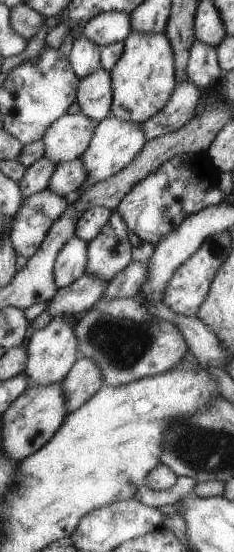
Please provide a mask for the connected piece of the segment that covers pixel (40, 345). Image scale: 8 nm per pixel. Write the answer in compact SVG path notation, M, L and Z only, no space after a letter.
M66 316L52 317L52 321L46 327L32 333L30 341L28 341L27 367L23 372L30 379L29 387L51 385L66 378L74 363L80 358L78 350L80 341L75 335L75 324L74 319Z

